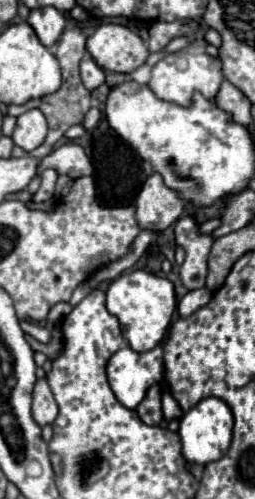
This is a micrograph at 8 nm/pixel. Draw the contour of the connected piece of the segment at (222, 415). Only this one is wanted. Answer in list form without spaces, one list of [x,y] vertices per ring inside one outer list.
[[[205,398],[197,406],[193,406],[189,412],[183,414],[179,424],[179,436],[183,444],[183,458],[189,464],[209,464],[219,458],[223,458],[231,444],[231,430],[233,430],[233,414],[231,408],[219,400],[219,398]]]

